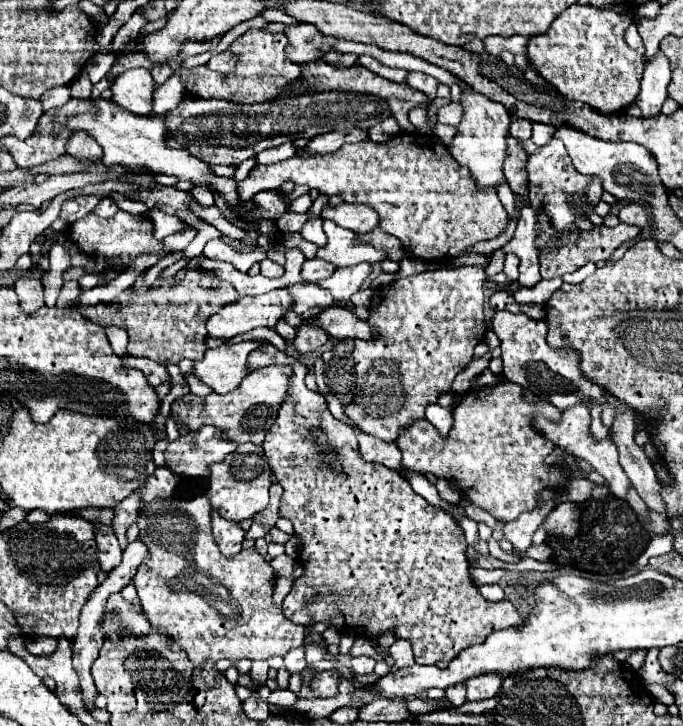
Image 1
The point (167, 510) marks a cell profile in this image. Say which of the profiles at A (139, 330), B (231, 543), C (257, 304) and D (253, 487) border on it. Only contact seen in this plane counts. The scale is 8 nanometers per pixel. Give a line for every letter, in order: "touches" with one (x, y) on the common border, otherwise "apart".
A: apart
B: touches (215, 540)
C: apart
D: touches (209, 501)

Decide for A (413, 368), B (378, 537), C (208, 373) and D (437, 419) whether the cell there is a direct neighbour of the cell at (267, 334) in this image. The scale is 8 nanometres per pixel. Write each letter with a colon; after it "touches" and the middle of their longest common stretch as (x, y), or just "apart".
A: apart
B: touches (276, 347)
C: touches (247, 339)
D: apart

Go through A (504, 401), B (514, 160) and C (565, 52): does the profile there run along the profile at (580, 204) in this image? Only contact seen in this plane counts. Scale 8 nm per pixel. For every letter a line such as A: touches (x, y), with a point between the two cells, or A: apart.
A: apart
B: touches (527, 180)
C: apart

